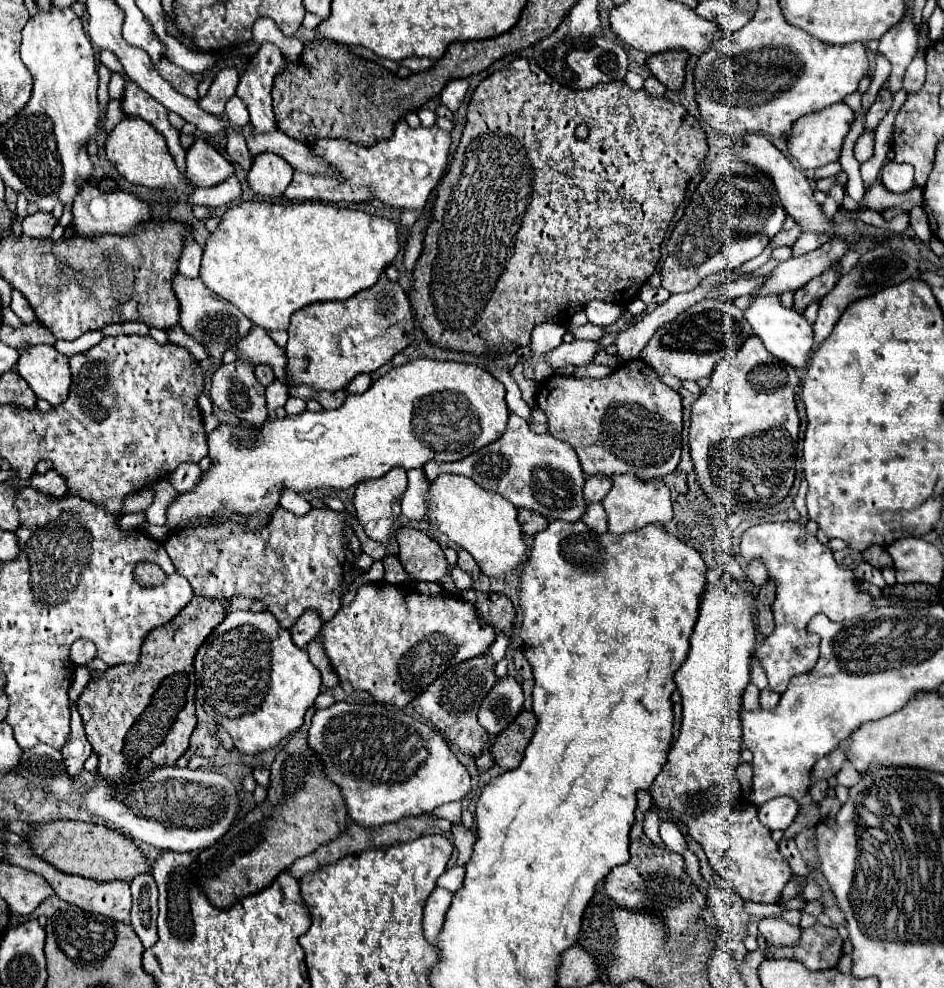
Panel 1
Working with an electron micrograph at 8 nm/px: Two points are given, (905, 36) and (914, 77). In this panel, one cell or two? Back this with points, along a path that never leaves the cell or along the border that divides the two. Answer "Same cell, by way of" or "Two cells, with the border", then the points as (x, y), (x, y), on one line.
Two cells, with the border (902, 88), (904, 73), (912, 62), (917, 46), (920, 43)

